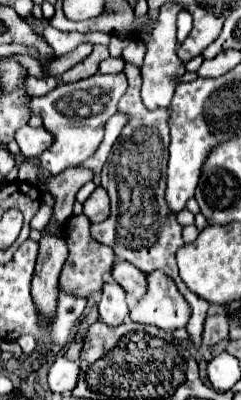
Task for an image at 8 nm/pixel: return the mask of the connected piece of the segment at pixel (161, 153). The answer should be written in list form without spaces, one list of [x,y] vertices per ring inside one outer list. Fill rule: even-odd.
[[[124,62],[124,74],[128,78],[128,90],[122,102],[118,102],[118,110],[128,116],[114,150],[110,152],[106,166],[102,170],[102,188],[108,192],[112,200],[112,214],[108,220],[90,226],[90,234],[94,240],[110,246],[120,260],[128,260],[136,268],[150,272],[162,270],[170,278],[174,278],[178,290],[192,306],[192,316],[186,326],[194,346],[200,346],[202,326],[206,320],[206,312],[210,302],[190,292],[178,276],[176,266],[176,250],[184,244],[182,226],[176,222],[176,214],[170,214],[164,188],[166,188],[166,166],[168,166],[168,144],[170,144],[170,128],[168,128],[168,110],[146,110],[140,102],[140,86],[142,76],[140,68],[132,62]],[[136,98],[136,102],[134,102]]]

